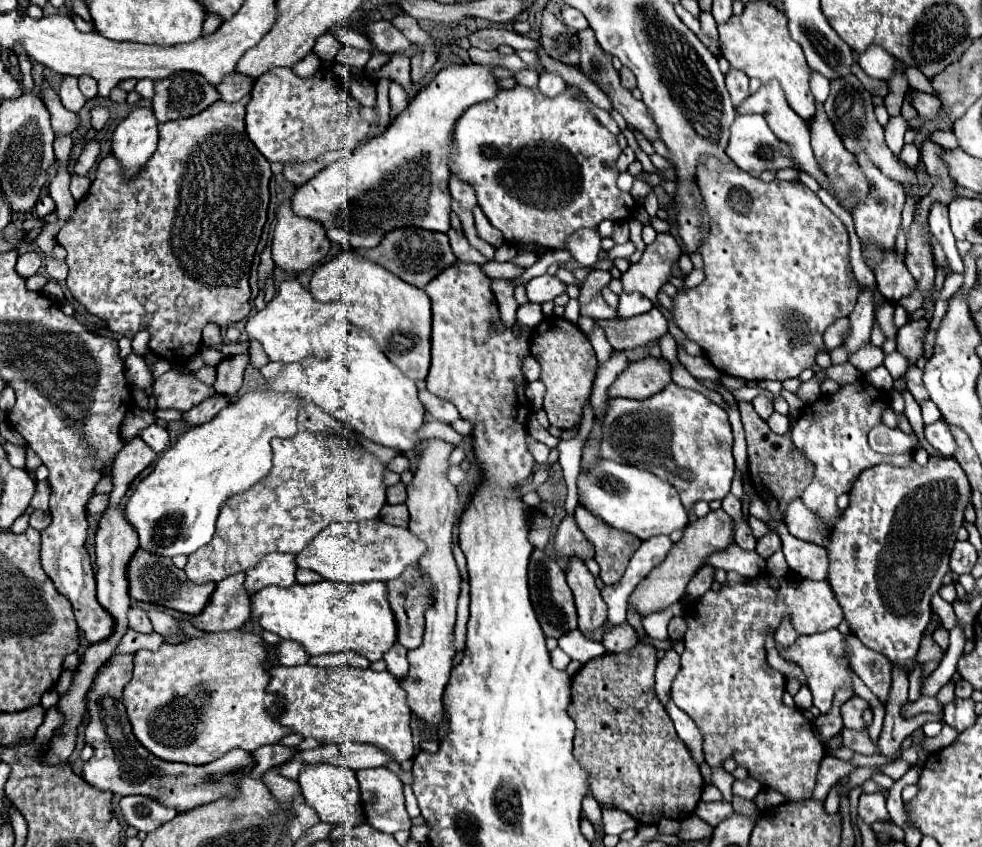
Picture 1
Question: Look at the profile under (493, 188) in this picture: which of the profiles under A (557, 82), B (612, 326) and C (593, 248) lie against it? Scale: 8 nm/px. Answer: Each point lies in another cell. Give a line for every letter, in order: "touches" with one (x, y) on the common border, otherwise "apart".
A: touches (550, 96)
B: apart
C: touches (577, 230)

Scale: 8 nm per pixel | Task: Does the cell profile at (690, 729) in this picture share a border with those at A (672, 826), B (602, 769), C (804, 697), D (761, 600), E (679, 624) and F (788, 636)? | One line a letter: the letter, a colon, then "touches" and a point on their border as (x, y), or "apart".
A: apart
B: touches (679, 736)
C: apart
D: touches (693, 722)
E: apart
F: apart

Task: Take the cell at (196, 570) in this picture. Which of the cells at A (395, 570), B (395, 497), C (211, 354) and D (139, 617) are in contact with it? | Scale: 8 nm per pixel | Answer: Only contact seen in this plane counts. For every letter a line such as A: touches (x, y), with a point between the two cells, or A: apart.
A: touches (334, 522)
B: touches (385, 495)
C: apart
D: apart

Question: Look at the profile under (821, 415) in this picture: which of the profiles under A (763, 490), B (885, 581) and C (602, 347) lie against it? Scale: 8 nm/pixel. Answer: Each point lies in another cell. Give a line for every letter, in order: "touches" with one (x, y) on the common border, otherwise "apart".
A: touches (804, 457)
B: touches (876, 465)
C: apart

